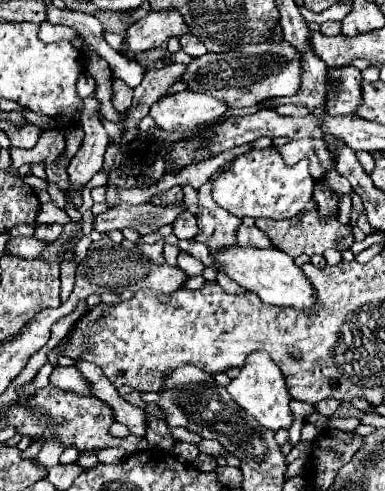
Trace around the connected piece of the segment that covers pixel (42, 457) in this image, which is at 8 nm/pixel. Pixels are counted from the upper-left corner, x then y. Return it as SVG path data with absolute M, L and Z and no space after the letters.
M49 441L49 443L47 443L47 445L43 445L43 449L39 451L39 455L37 455L37 463L39 463L41 467L51 469L53 465L57 465L57 463L59 463L61 453L63 453L63 445L57 445L57 443Z

